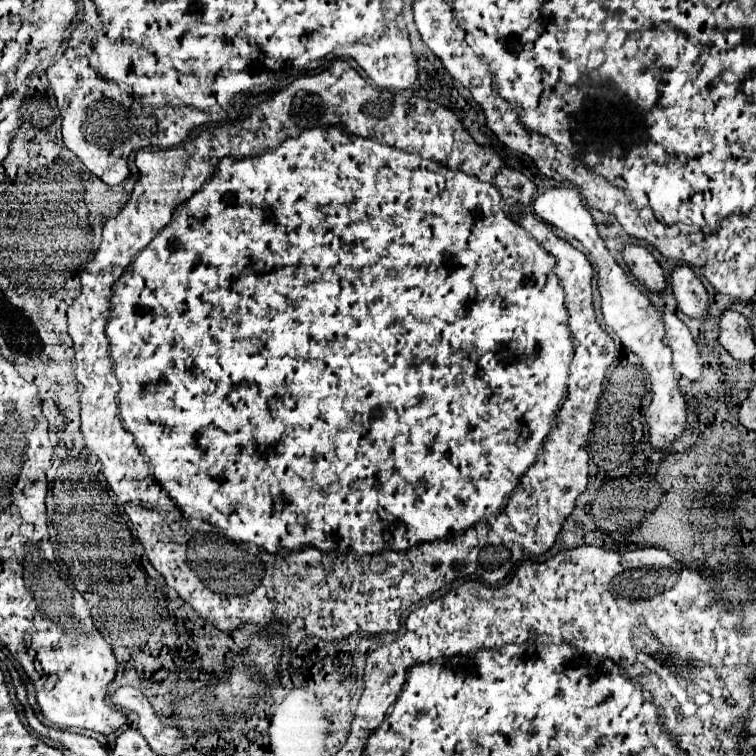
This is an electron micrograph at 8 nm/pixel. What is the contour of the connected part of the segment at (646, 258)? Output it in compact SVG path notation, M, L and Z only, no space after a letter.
M626 244L622 254L624 254L624 262L628 264L632 276L640 284L644 284L648 292L664 294L664 290L666 290L664 270L660 268L660 264L654 260L654 256L644 246Z

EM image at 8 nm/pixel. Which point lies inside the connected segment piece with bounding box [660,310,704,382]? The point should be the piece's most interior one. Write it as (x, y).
(687, 361)

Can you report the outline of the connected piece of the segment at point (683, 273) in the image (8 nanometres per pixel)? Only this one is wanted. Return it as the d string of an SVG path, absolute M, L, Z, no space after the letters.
M688 266L674 268L674 272L670 276L670 284L672 284L672 292L678 300L678 308L688 318L698 318L698 320L708 318L710 298L708 298L708 292L706 292L702 280L694 274L692 268L688 268Z

